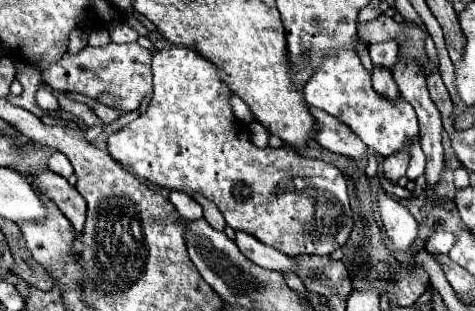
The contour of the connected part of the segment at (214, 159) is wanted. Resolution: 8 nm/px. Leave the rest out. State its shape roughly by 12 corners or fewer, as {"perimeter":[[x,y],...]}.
{"perimeter":[[187,47],[109,137],[145,181],[205,195],[289,257],[351,233],[341,171],[255,147]]}

